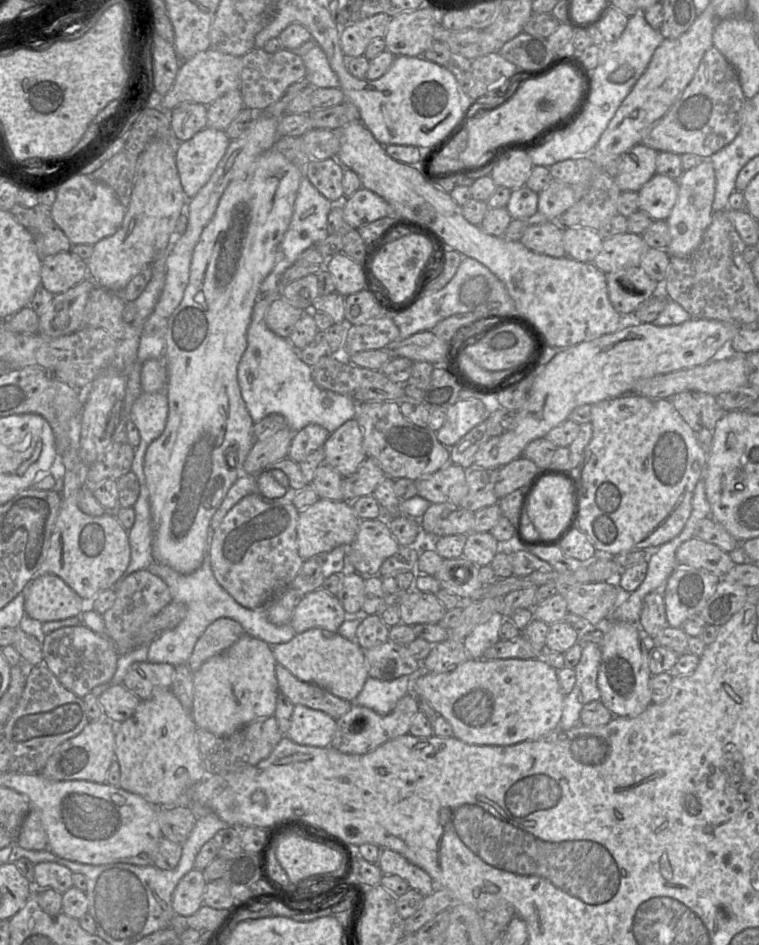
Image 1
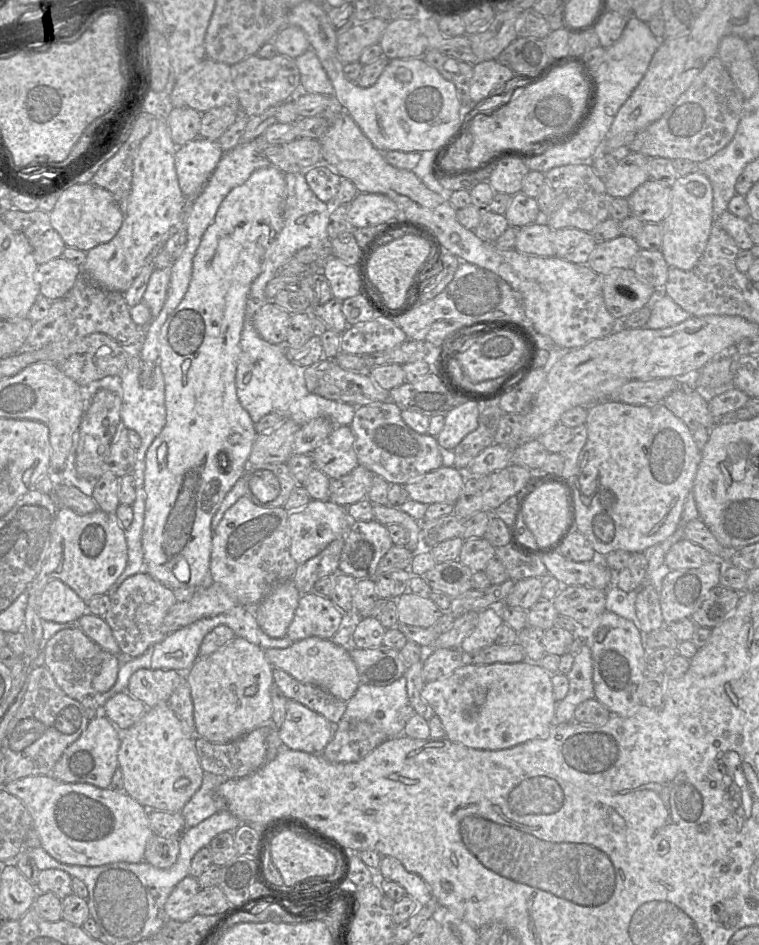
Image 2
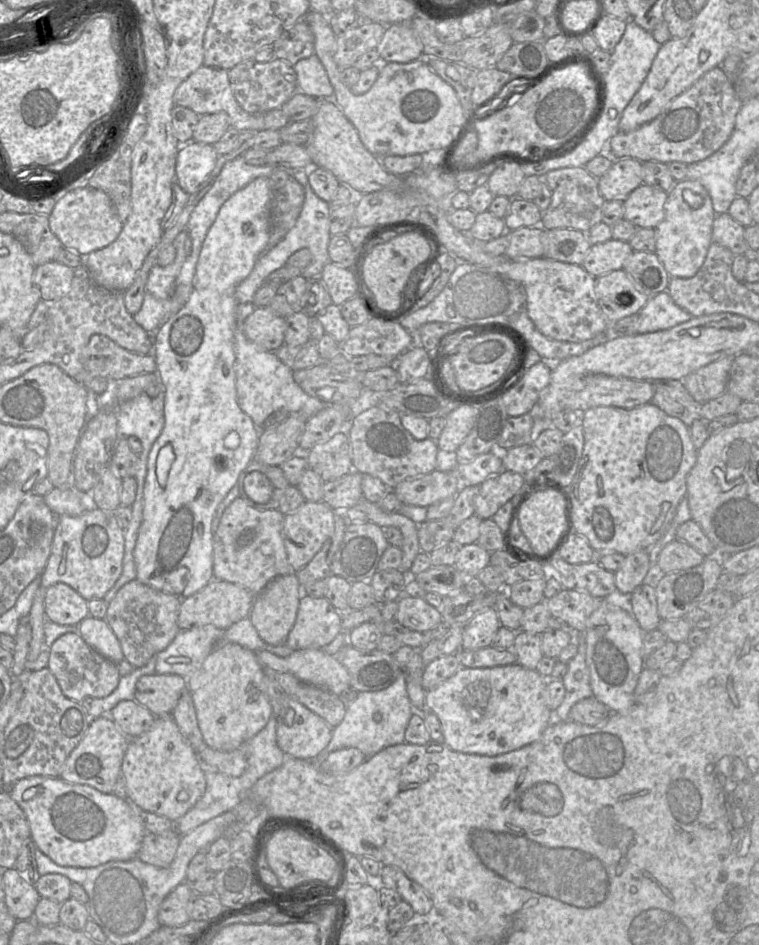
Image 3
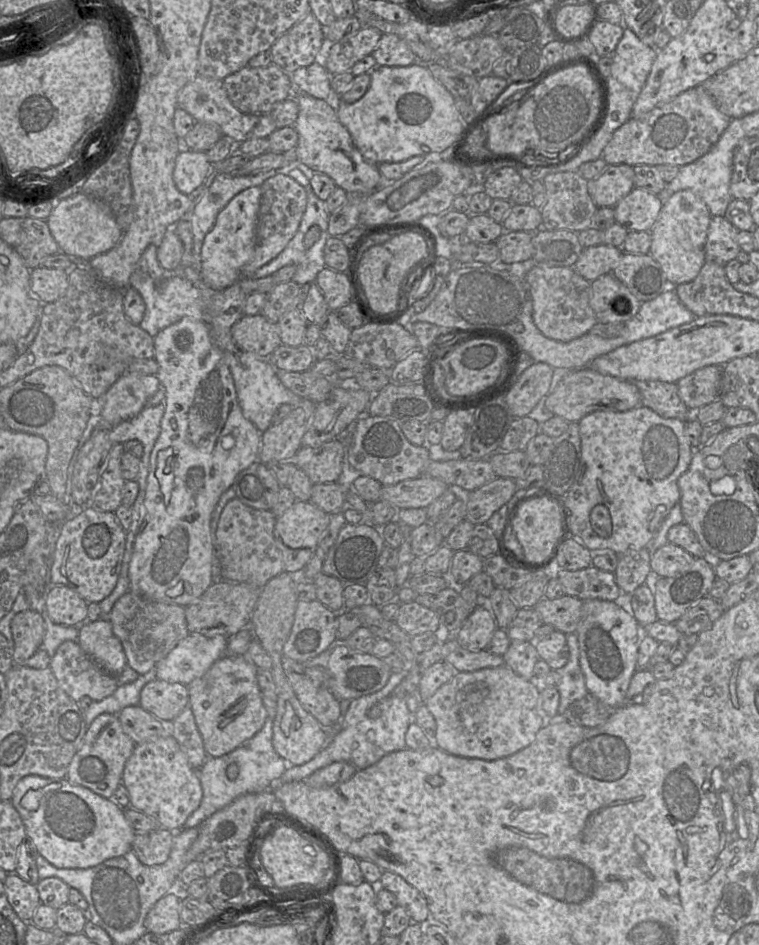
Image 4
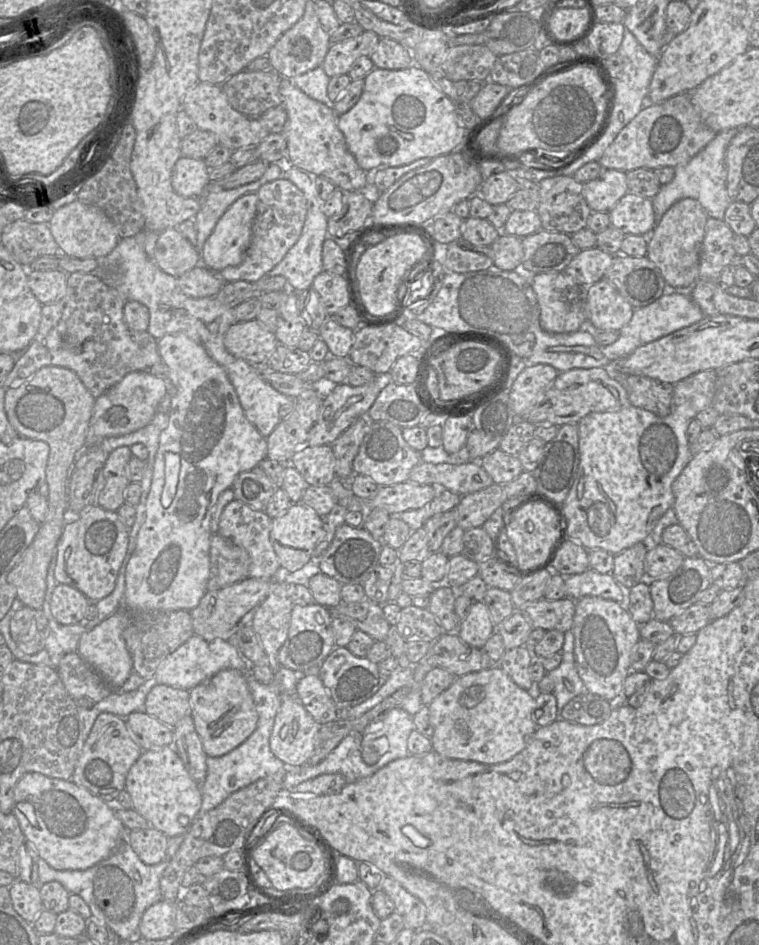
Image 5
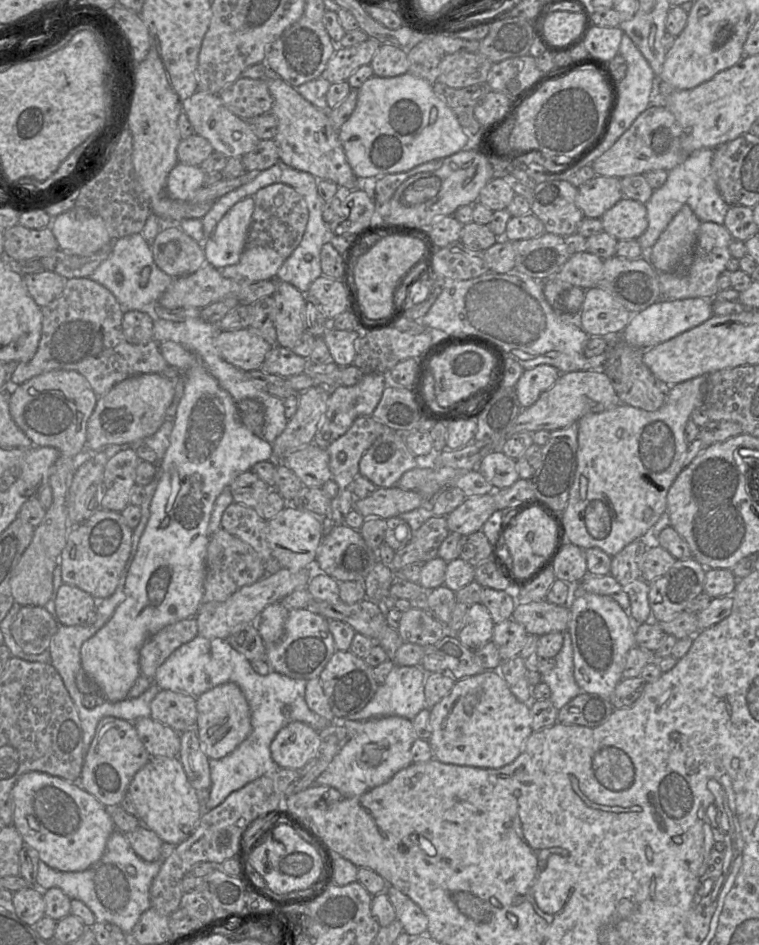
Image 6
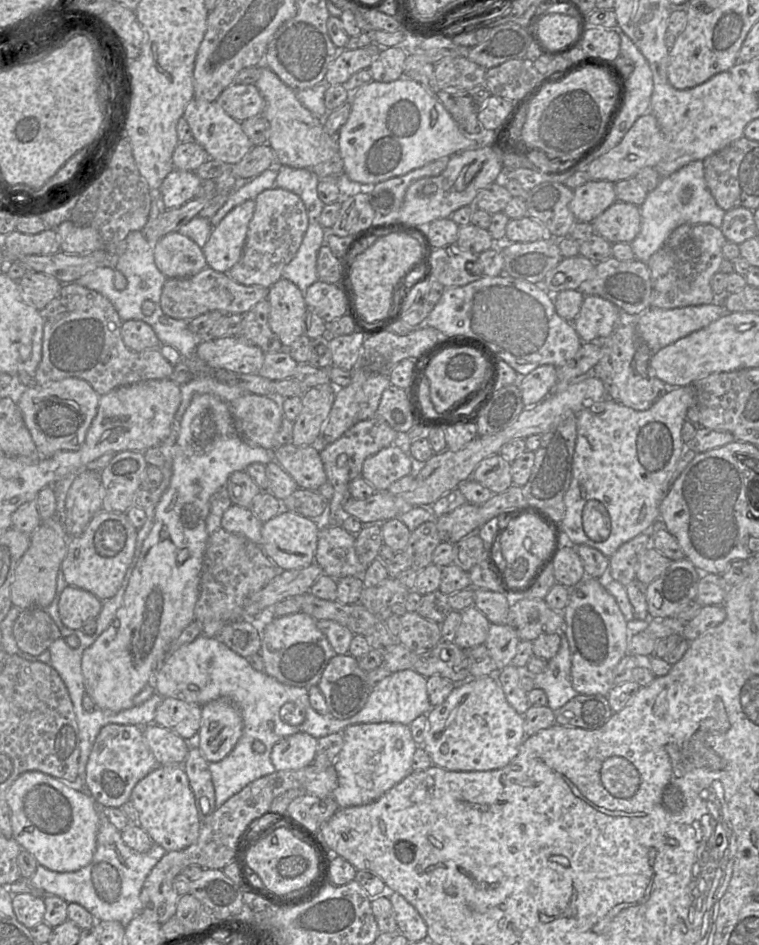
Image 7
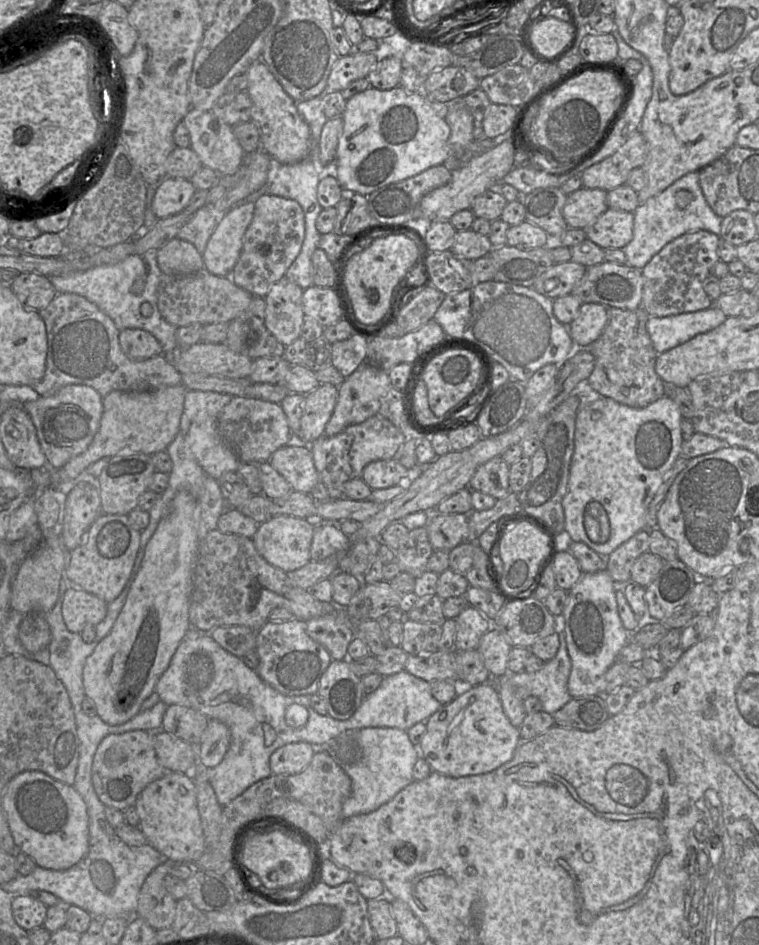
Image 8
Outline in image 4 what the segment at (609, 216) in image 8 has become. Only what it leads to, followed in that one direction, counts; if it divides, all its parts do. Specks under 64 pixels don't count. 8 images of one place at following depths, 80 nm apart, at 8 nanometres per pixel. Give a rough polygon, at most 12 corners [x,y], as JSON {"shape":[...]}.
{"shape":[[635,187],[614,206],[628,231],[654,227],[659,195]]}

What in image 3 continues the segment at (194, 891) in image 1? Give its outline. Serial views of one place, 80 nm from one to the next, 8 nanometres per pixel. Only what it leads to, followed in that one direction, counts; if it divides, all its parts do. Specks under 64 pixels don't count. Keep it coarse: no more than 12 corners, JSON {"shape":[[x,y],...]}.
{"shape":[[187,881],[168,894],[159,908],[160,926],[191,920],[194,894]]}

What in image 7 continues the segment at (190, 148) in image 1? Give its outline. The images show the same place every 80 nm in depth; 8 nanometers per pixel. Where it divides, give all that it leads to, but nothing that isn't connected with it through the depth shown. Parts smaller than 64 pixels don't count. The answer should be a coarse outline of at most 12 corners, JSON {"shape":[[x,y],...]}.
{"shape":[[173,169],[159,188],[165,210],[196,197],[194,171]]}

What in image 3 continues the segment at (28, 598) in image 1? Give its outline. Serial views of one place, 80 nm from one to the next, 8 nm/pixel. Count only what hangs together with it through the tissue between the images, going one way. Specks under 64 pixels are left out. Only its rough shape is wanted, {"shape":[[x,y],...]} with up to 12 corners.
{"shape":[[69,585],[49,586],[47,620],[78,626],[88,601]]}

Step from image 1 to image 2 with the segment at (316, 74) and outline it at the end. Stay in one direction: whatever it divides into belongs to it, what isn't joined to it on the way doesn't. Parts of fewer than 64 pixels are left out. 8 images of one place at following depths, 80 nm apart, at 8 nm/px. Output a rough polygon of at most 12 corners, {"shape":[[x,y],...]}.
{"shape":[[312,48],[295,59],[300,91],[334,95]]}

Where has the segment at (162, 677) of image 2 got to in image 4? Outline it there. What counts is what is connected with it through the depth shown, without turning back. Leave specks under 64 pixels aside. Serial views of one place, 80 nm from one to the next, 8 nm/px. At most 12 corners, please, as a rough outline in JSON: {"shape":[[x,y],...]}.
{"shape":[[153,679],[139,705],[171,723],[189,705],[188,686]]}

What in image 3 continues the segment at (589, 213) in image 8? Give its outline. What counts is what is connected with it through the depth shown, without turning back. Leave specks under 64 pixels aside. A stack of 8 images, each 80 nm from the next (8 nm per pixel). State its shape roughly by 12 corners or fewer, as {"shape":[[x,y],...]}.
{"shape":[[614,160],[598,179],[606,201],[623,201],[643,184],[642,162]]}

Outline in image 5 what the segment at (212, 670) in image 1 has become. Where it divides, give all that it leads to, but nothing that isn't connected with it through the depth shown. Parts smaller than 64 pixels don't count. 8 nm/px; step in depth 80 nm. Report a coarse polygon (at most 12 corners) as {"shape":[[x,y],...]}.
{"shape":[[223,669],[189,690],[208,757],[255,731],[244,673]]}

